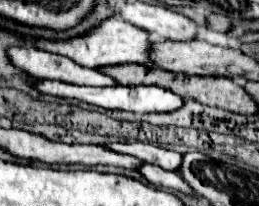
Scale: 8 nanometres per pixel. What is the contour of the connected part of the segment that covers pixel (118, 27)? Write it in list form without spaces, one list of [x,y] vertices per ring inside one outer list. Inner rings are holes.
[[[110,18],[104,20],[98,28],[94,28],[90,34],[80,36],[80,38],[72,38],[66,42],[48,42],[48,40],[32,40],[32,46],[66,56],[70,60],[74,60],[80,66],[88,66],[88,68],[100,68],[100,66],[116,66],[116,64],[142,64],[148,68],[154,68],[154,62],[150,58],[152,52],[152,38],[150,32],[124,22],[122,18]]]

